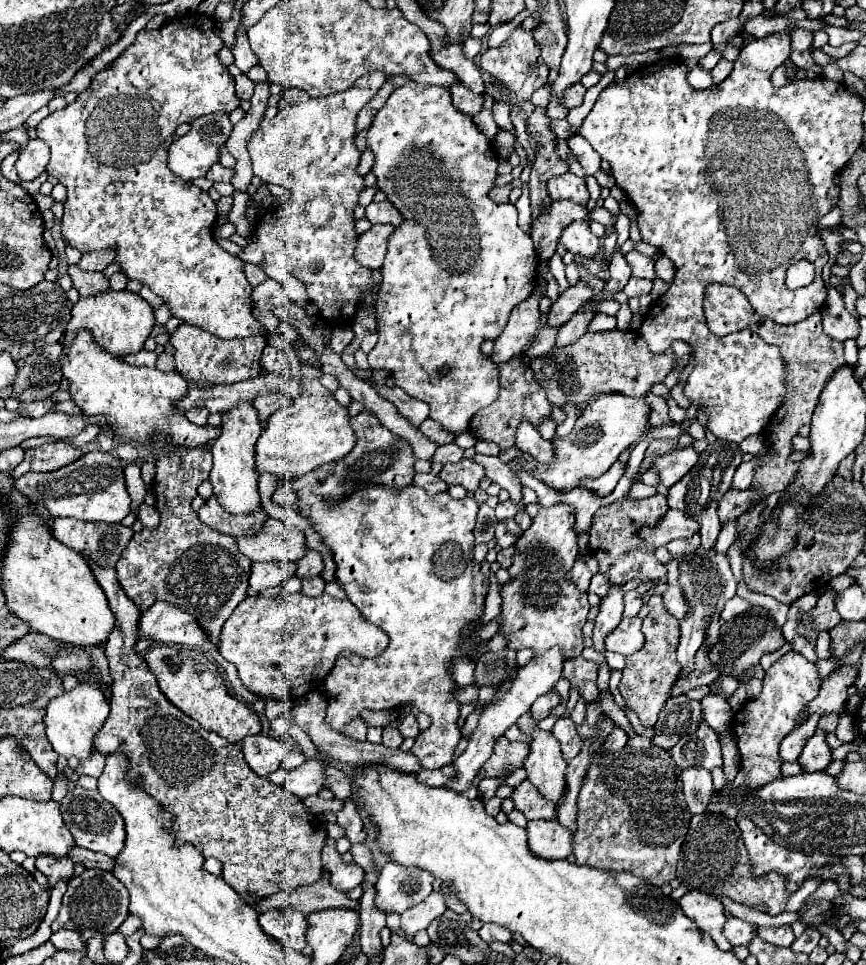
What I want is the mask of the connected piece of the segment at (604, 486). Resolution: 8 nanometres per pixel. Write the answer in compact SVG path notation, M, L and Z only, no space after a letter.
M617 460L606 473L600 476L600 478L584 479L580 487L592 489L601 497L605 497L614 490L618 481L625 473L626 468L626 464L623 466L623 464Z

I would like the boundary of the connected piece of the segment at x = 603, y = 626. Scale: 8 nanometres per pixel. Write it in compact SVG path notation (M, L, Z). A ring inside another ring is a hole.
M612 587L612 591L602 599L600 605L600 613L596 617L594 623L594 649L604 653L604 639L618 627L620 619L622 619L622 591L620 587Z

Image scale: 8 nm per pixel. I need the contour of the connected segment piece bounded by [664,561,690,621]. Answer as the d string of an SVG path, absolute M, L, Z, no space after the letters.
M672 561L666 565L668 569L668 591L664 593L664 605L666 609L676 615L676 619L684 619L688 613L690 613L690 607L688 607L688 601L684 597L684 591L680 589L680 583L678 583L678 577L680 577L680 569L678 569L678 563Z

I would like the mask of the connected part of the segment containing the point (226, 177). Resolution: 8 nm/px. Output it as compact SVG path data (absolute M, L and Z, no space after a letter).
M216 163L216 167L210 167L206 179L210 179L212 183L216 183L216 181L228 183L232 179L232 169L224 169L220 163Z

